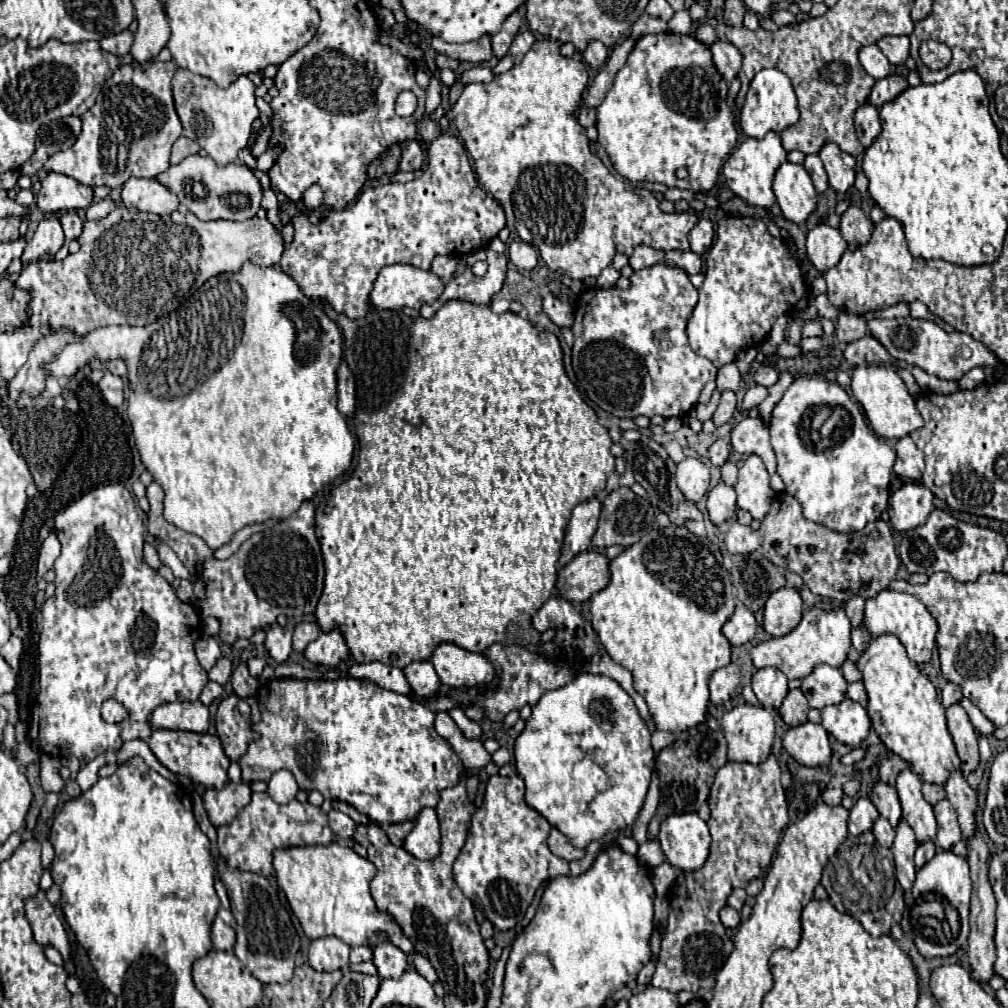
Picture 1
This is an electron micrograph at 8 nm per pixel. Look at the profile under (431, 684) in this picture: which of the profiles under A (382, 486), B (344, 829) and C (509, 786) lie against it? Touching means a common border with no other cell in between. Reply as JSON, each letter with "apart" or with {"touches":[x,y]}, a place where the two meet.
{"A":{"touches":[415,661]},"B":"apart","C":"apart"}

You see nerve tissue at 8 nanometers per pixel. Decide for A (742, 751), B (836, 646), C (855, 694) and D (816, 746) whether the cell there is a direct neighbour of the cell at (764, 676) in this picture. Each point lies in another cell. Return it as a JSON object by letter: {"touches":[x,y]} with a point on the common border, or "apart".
{"A":{"touches":[765,708]},"B":{"touches":[775,667]},"C":"apart","D":"apart"}

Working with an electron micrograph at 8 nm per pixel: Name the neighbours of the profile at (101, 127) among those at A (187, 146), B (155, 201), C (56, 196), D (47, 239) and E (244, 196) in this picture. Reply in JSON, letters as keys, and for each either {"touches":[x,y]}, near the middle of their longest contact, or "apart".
{"A":{"touches":[171,148]},"B":{"touches":[137,177]},"C":{"touches":[70,177]},"D":"apart","E":{"touches":[163,171]}}

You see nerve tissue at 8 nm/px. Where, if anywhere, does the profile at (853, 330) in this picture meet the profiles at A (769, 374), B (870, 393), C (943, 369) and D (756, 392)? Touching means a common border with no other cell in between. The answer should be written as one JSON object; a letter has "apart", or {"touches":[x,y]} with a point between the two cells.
{"A":"apart","B":"apart","C":{"touches":[866,326]},"D":"apart"}

